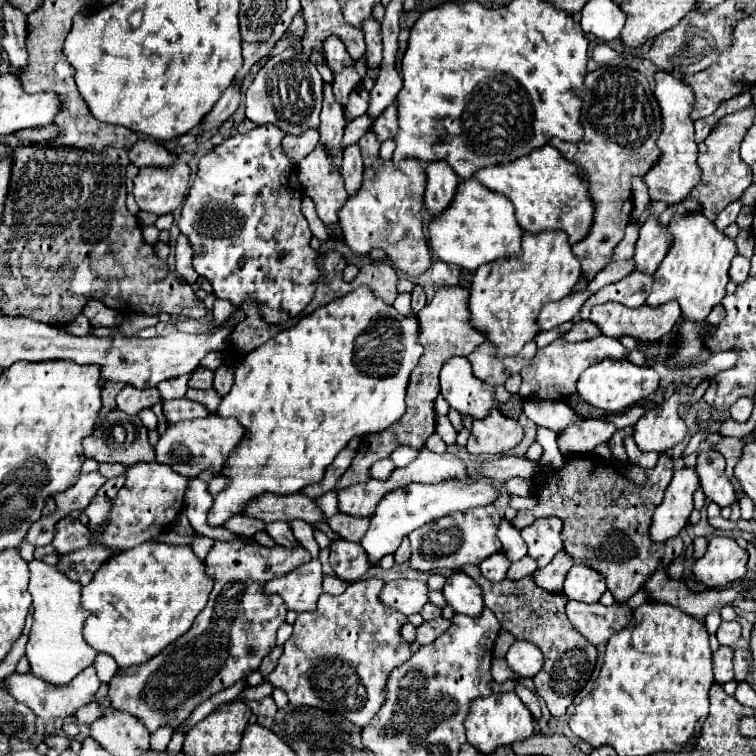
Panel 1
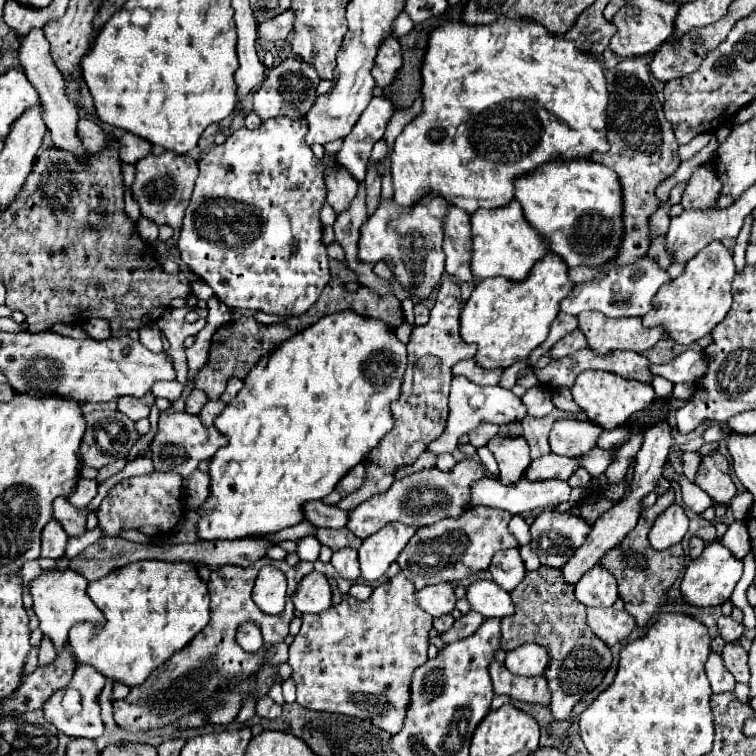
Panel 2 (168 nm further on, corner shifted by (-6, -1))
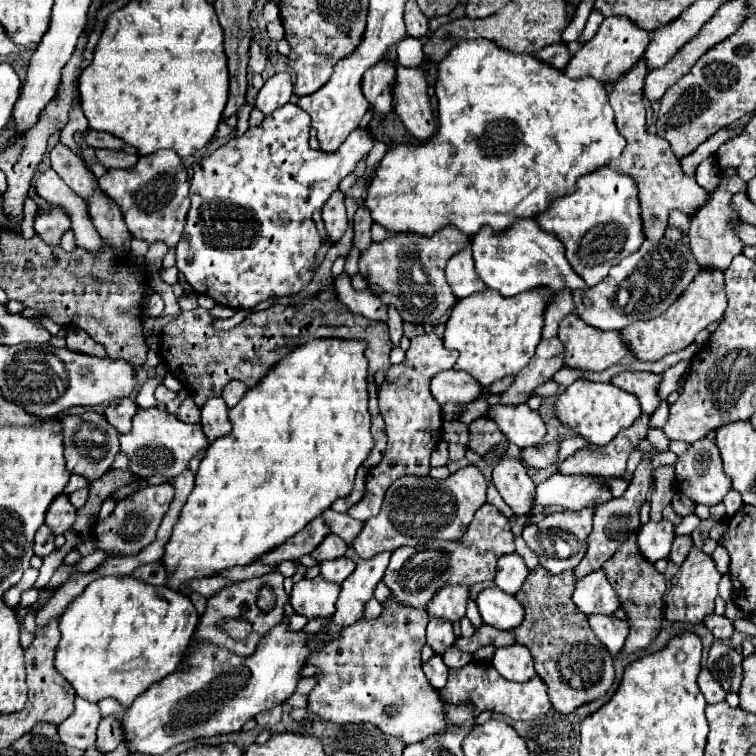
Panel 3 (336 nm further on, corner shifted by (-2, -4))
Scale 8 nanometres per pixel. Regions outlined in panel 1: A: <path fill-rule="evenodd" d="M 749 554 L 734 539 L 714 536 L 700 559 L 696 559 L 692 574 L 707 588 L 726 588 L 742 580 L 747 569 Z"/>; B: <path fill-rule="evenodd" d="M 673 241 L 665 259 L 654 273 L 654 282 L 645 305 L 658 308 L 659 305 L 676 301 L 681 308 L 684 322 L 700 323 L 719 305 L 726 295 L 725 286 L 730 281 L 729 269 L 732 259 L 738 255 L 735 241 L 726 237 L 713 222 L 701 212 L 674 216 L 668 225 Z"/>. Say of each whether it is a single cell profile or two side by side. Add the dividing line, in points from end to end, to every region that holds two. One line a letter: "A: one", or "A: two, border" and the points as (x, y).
A: one
B: one

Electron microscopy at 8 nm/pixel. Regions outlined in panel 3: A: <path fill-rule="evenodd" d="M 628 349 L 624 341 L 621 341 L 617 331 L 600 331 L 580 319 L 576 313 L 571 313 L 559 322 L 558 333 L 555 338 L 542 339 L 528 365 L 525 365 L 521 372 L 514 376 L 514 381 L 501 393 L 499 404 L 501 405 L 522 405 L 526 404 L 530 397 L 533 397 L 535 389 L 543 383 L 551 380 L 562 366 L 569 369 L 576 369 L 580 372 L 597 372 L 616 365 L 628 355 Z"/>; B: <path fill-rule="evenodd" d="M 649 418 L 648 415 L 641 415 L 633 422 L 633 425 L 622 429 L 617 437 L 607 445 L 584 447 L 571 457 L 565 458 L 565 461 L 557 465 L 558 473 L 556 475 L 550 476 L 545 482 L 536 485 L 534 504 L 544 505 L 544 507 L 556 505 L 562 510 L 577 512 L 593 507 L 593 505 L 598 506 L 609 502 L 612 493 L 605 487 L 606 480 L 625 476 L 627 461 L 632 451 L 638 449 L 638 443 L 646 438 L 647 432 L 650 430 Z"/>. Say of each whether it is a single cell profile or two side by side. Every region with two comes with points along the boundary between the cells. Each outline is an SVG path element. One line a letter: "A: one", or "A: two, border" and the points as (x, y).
A: two, border (557, 336), (563, 347), (563, 365)
B: two, border (558, 473), (600, 475), (605, 480)

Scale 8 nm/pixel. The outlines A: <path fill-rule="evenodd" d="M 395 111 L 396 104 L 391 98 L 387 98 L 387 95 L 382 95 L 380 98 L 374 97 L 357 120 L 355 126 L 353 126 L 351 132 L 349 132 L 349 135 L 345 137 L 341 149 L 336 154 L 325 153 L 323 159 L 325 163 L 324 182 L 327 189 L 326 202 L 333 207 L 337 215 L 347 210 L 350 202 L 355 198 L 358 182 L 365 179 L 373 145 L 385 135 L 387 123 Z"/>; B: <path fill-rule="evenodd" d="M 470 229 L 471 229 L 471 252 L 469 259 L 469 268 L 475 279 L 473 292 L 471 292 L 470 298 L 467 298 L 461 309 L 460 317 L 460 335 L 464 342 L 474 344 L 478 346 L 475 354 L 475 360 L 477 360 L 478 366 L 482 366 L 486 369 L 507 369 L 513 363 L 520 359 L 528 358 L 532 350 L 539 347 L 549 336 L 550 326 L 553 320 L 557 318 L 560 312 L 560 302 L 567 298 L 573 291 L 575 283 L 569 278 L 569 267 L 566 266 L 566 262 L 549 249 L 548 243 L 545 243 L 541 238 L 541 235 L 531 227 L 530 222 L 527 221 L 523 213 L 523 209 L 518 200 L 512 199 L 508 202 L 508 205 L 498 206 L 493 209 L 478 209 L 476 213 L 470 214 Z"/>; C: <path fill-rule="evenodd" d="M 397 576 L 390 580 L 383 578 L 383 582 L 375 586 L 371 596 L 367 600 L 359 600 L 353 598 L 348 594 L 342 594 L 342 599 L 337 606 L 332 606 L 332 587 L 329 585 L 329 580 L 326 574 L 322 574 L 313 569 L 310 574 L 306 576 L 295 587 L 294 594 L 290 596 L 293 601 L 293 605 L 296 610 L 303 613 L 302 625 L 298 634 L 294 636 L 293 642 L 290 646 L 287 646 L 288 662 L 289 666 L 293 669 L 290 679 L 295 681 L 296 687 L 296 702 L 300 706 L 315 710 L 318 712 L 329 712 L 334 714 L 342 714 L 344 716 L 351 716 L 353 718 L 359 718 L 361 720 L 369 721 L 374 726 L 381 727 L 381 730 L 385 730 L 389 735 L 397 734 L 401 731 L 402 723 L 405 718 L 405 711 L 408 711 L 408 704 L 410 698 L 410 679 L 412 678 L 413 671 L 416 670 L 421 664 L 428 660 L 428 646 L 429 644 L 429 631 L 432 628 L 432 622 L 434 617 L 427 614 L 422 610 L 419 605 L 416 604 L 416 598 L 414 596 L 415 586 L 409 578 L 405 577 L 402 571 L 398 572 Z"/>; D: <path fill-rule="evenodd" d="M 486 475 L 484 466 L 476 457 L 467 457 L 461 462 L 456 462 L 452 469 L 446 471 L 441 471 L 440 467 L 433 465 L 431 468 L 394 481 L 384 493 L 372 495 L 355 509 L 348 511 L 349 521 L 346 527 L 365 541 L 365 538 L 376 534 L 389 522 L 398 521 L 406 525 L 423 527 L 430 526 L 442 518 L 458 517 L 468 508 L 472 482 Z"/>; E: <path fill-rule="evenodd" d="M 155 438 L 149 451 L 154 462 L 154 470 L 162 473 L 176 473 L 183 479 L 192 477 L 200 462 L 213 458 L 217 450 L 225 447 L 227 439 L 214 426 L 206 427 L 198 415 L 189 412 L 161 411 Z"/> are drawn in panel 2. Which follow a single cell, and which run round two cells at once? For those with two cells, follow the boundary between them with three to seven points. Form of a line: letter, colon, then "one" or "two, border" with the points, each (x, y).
A: two, border (336, 154), (335, 160), (358, 181)
B: two, border (552, 252), (544, 255), (522, 280), (514, 281), (501, 275), (475, 280)
C: two, border (331, 607), (319, 613), (306, 612), (303, 615)
D: one
E: one

